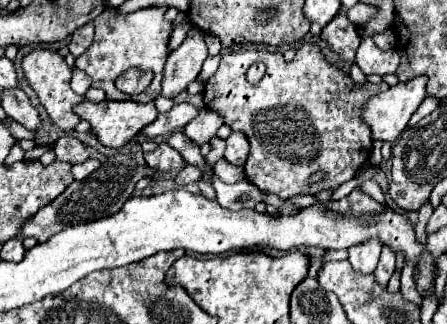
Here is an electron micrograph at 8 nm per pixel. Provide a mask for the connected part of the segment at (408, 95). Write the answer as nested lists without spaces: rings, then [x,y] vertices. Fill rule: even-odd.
[[[421,76],[407,84],[391,86],[387,92],[371,96],[361,108],[361,120],[371,128],[371,138],[393,144],[405,130],[411,114],[425,98],[425,84]]]

